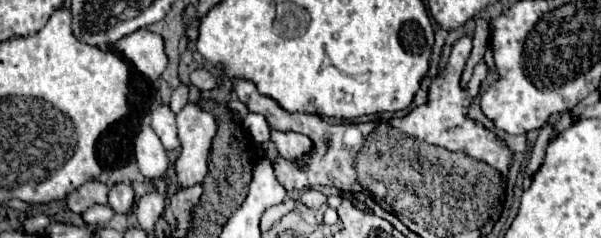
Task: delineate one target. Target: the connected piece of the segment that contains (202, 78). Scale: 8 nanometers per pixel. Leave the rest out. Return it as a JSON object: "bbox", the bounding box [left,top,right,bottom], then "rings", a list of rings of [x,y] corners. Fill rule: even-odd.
{"bbox":[190,70,220,90],"rings":[[[194,70],[190,74],[190,84],[196,86],[198,90],[212,90],[218,86],[218,82],[220,80],[216,76],[212,76],[208,70]]]}

